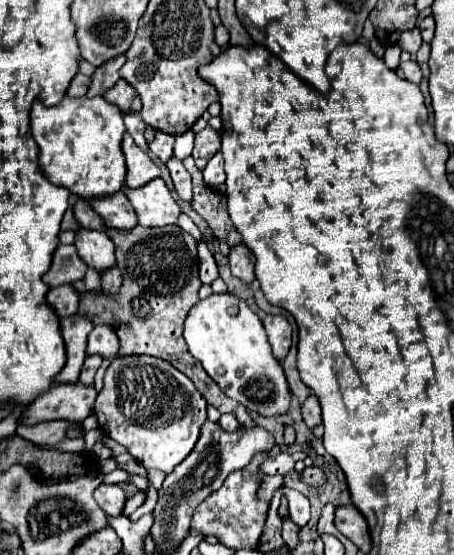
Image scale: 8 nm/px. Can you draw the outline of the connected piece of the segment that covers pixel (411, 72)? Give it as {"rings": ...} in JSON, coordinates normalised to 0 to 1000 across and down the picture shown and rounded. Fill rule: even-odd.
{"rings":[[[894,110],[894,114],[881,114],[881,124],[885,124],[885,132],[890,132],[890,139],[899,142],[899,146],[907,146],[907,150],[925,150],[925,142],[930,142],[930,128],[925,128],[925,121],[921,121],[921,114],[916,110]]]}

